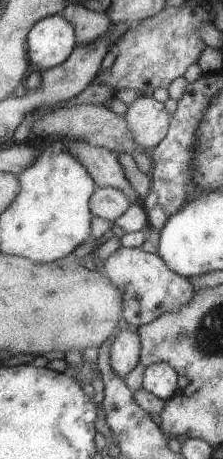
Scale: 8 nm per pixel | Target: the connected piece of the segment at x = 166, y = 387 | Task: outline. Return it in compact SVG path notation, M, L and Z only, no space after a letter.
M155 362L146 366L143 389L158 397L164 403L169 402L180 393L177 385L178 373L170 363Z

